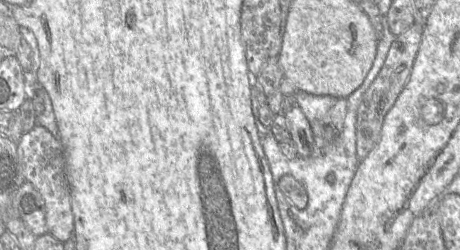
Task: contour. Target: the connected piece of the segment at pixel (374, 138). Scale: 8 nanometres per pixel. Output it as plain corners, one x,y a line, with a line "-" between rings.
414,23
404,33
395,37
381,70
362,96
356,119
356,154
359,160
363,160
379,141
384,118
394,105
411,74
420,46
422,31
423,27

